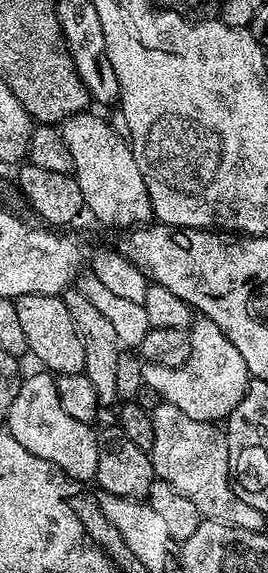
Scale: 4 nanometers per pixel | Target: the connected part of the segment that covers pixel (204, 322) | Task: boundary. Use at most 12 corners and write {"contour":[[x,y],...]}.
{"contour":[[197,317],[190,360],[142,365],[144,385],[216,424],[248,391],[238,348]]}

